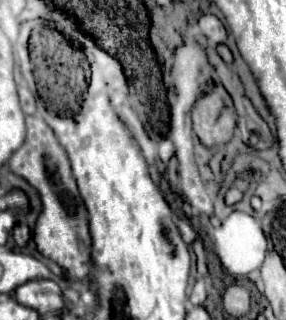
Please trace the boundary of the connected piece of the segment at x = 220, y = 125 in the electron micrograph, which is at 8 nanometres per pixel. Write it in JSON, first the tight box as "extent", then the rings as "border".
{"extent":[192,84,236,148],"border":[[[216,84],[212,92],[202,96],[192,110],[194,132],[206,148],[226,144],[236,130],[236,112],[230,94],[222,84]]]}

